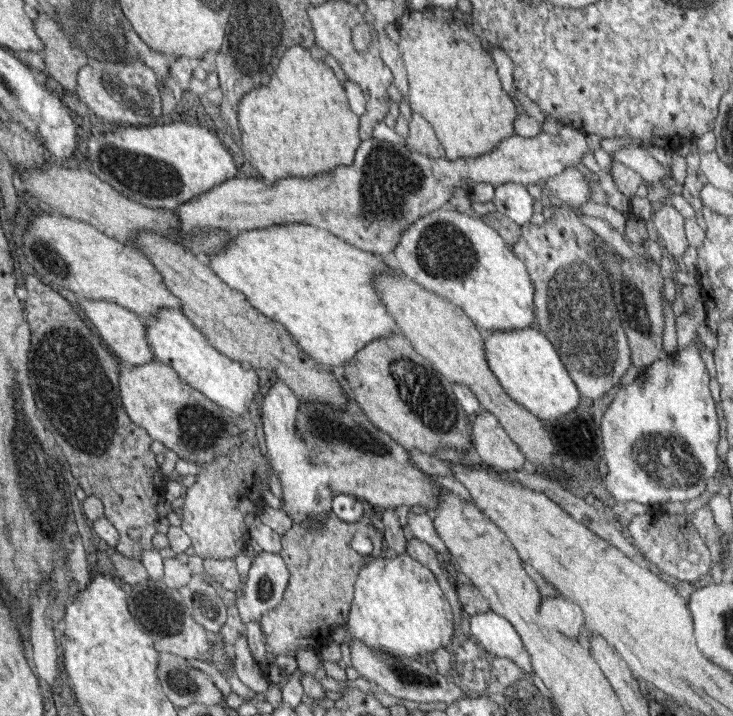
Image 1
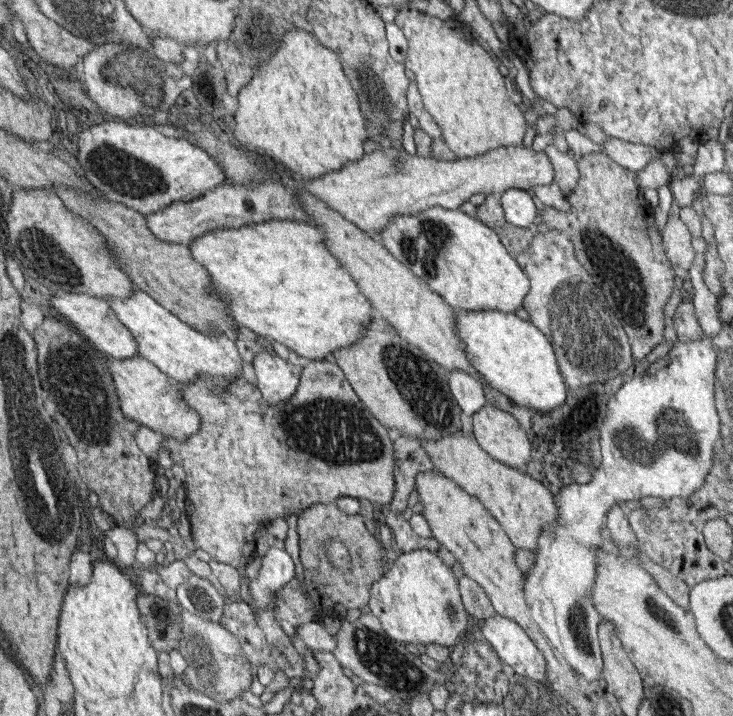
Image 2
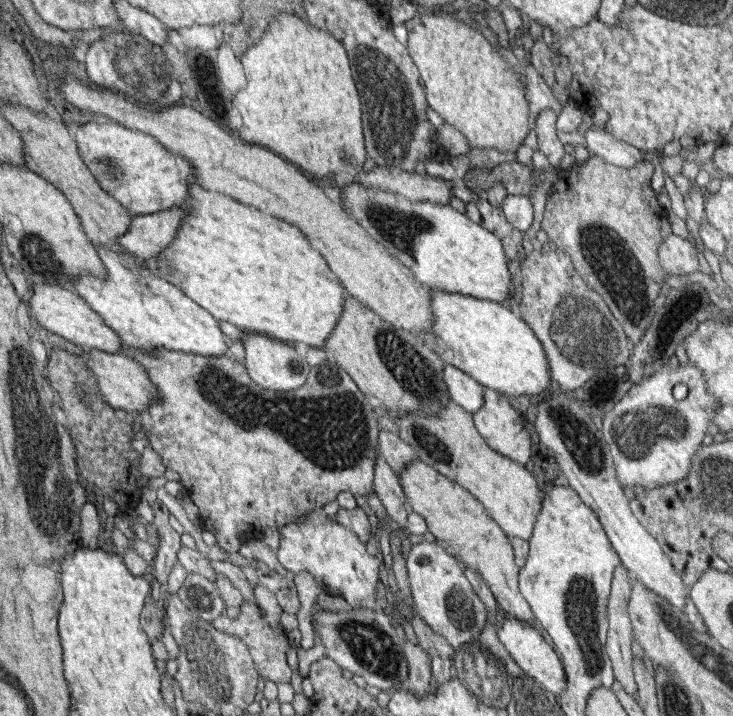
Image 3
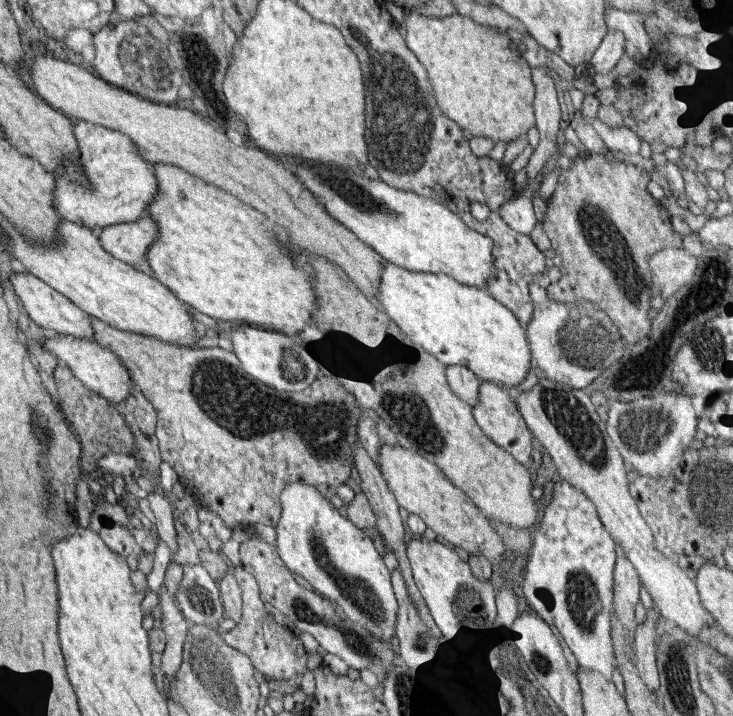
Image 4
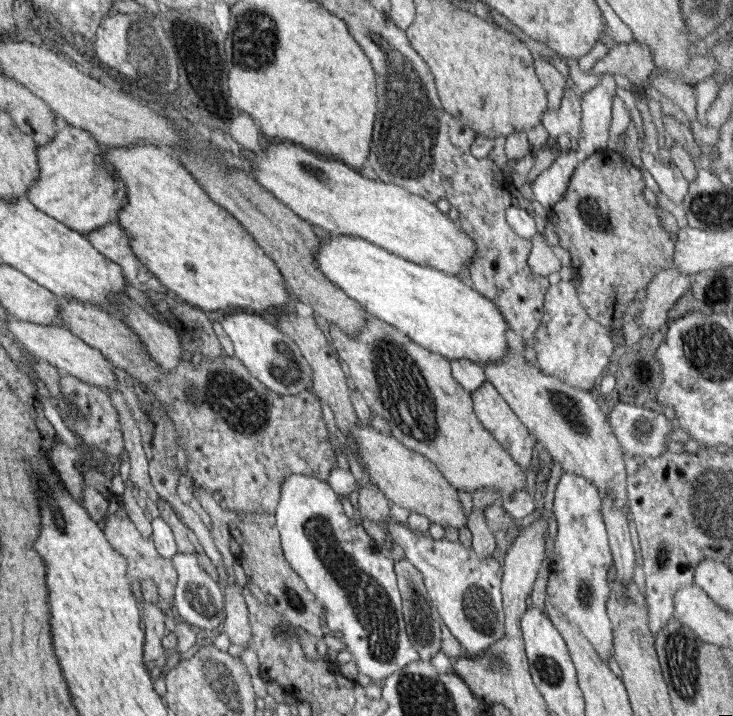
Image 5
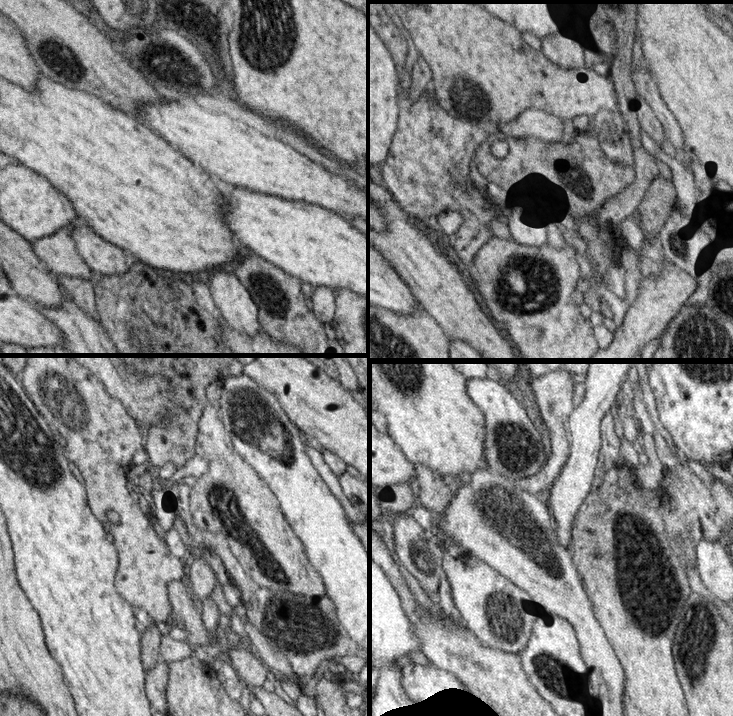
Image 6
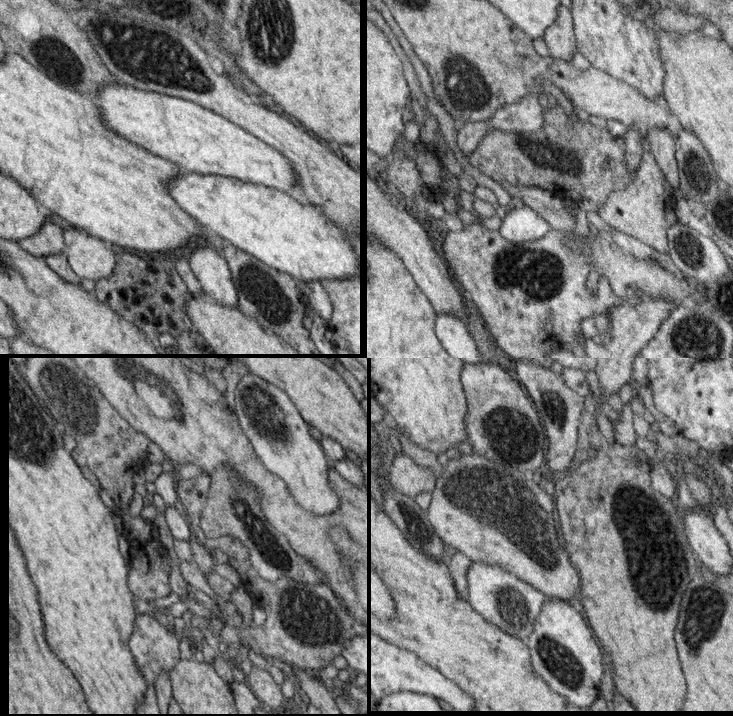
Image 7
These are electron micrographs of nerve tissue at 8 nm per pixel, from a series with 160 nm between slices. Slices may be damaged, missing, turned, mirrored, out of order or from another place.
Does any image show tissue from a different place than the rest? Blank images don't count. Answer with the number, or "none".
none

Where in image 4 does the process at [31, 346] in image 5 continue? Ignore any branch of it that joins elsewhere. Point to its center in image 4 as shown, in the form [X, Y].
[101, 370]

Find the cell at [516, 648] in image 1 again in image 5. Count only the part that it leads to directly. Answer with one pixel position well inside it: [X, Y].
[552, 670]

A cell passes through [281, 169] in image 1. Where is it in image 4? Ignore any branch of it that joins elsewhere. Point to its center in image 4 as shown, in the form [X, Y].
[298, 83]

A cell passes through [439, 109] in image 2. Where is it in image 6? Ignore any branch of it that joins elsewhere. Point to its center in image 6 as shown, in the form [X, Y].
[483, 72]

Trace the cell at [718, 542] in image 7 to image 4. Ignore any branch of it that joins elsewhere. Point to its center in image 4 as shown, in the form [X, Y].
[722, 593]

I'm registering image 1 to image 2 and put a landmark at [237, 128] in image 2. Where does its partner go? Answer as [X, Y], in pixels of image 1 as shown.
[237, 128]

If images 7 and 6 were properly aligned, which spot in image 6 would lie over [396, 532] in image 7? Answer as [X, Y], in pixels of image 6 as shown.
[397, 543]

